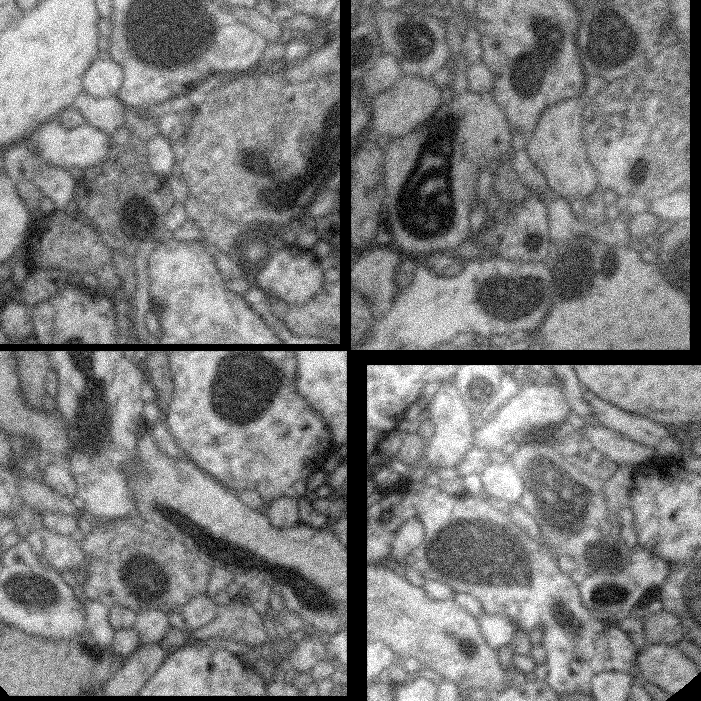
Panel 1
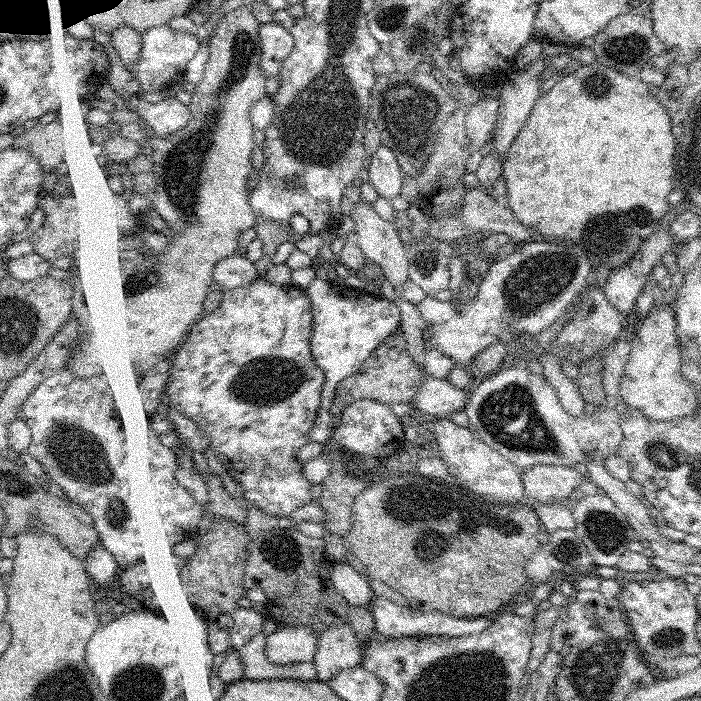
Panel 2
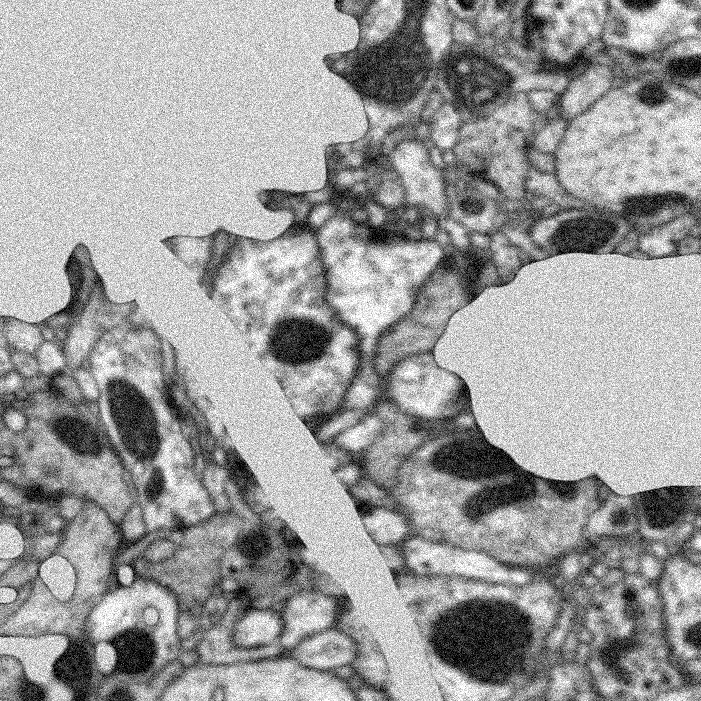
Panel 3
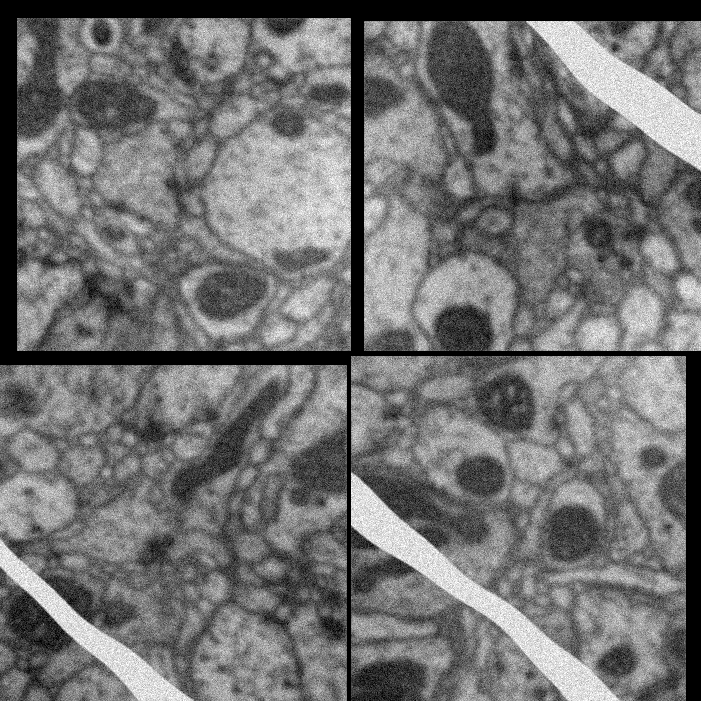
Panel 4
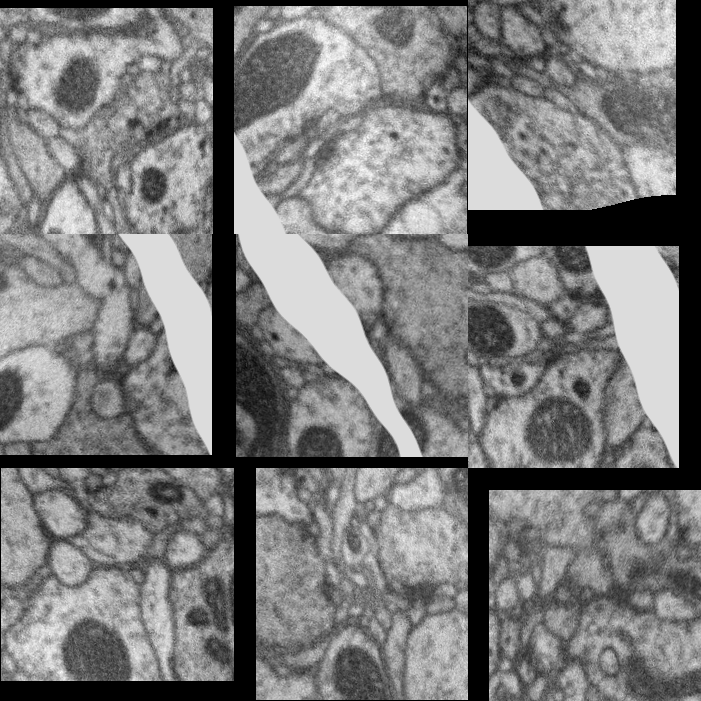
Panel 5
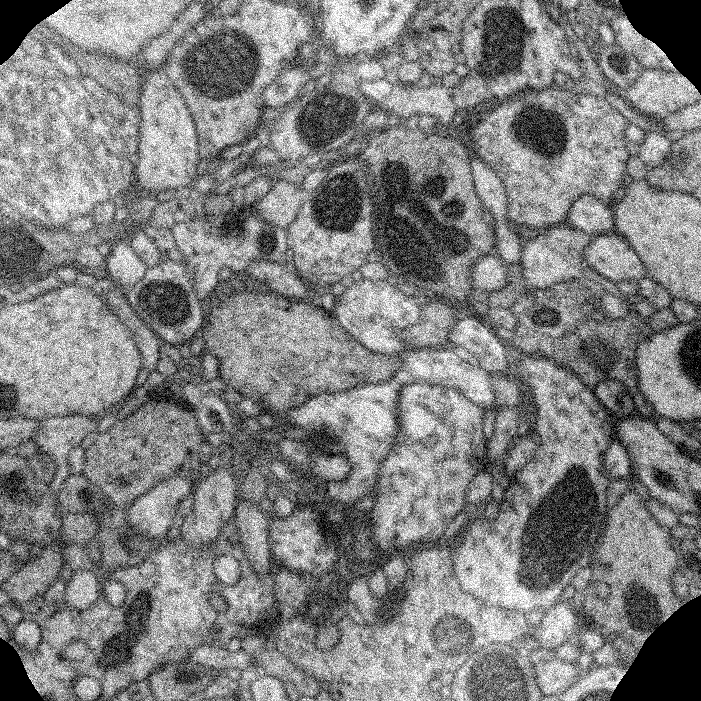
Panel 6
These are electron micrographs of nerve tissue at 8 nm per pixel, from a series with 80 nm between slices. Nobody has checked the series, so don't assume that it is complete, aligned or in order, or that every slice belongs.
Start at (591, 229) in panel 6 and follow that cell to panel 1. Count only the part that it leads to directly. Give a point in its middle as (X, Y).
(102, 79)

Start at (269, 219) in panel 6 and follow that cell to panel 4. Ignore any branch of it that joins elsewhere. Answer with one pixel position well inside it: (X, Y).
(531, 463)

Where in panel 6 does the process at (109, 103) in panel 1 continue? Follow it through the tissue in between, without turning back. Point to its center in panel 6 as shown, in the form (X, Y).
(555, 257)

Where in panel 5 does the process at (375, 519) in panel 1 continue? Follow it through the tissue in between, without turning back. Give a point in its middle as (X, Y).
(664, 669)

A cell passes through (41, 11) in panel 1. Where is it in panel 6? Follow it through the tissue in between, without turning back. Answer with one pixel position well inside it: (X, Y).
(693, 252)

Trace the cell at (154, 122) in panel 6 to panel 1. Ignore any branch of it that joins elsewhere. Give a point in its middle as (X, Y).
(556, 145)

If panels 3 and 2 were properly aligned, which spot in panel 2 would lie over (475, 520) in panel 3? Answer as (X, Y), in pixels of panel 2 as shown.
(426, 575)

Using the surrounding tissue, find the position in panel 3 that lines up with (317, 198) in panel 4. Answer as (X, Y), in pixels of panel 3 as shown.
(668, 153)

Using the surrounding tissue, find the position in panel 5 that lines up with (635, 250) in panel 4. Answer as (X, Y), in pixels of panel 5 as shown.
(170, 530)

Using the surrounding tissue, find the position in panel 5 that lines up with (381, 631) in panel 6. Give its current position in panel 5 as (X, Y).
(512, 547)

